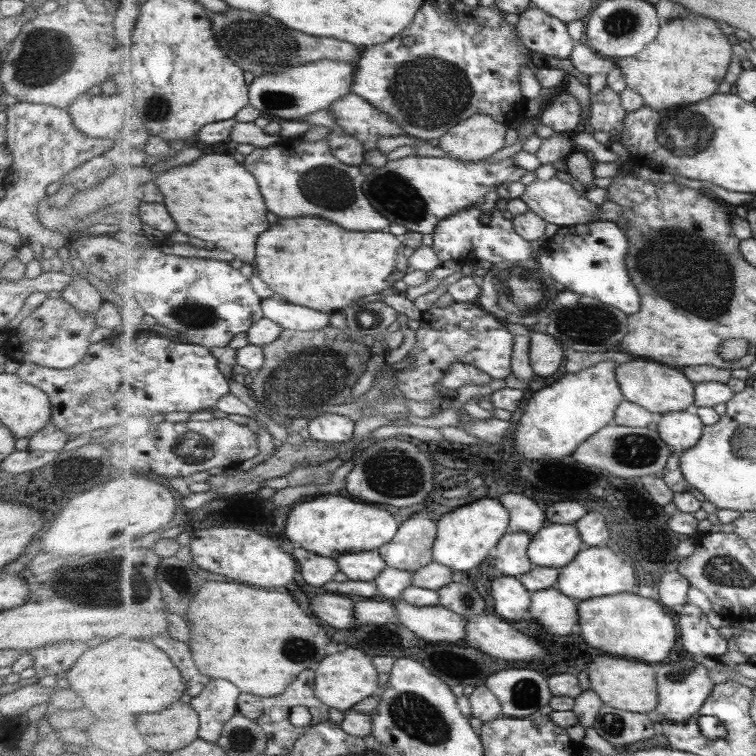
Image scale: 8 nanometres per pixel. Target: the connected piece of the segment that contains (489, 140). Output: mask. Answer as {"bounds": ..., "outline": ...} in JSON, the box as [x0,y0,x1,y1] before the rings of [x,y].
{"bounds":[439,114,510,161],"outline":[[[478,114],[455,126],[439,140],[439,146],[459,160],[485,161],[505,146],[510,128],[492,116]]]}

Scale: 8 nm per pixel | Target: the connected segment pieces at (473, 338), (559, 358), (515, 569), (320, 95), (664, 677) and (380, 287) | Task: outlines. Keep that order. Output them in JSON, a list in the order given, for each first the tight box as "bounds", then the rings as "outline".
[{"bounds":[394,303,514,406],"outline":[[[457,303],[444,308],[431,307],[421,313],[421,325],[416,331],[416,343],[408,352],[408,358],[414,365],[408,369],[401,369],[394,376],[398,384],[398,390],[409,400],[419,402],[431,402],[437,406],[444,404],[449,399],[450,390],[443,388],[441,382],[454,364],[464,362],[473,365],[490,374],[493,378],[507,378],[512,372],[512,354],[514,351],[514,335],[507,330],[505,322],[493,313],[487,312],[482,306],[475,306],[474,303]]]},{"bounds":[530,332,569,377],"outline":[[[535,332],[531,338],[530,361],[534,374],[542,377],[555,374],[563,366],[565,356],[569,355],[563,353],[567,351],[565,347],[560,340],[555,340],[555,337],[549,334]]]},{"bounds":[495,532,535,576],"outline":[[[508,532],[497,546],[495,567],[505,576],[527,574],[535,565],[527,554],[531,541],[526,532]]]},{"bounds":[250,60,355,120],"outline":[[[319,60],[287,68],[279,74],[255,77],[250,84],[250,105],[260,110],[264,117],[280,120],[303,120],[317,111],[329,109],[339,98],[351,94],[355,64]]]},{"bounds":[649,658,715,727],"outline":[[[685,658],[681,662],[673,662],[673,664],[669,662],[669,664],[659,666],[661,668],[658,668],[656,671],[659,704],[649,713],[649,717],[658,727],[669,720],[684,723],[700,711],[715,685],[711,680],[710,670],[705,668],[698,658],[692,660]]]},{"bounds":[253,218,410,312],"outline":[[[281,218],[259,236],[257,260],[253,266],[271,290],[293,300],[293,304],[331,312],[363,296],[393,291],[395,282],[403,281],[409,272],[410,252],[403,238],[390,230],[349,232],[323,218]]]}]

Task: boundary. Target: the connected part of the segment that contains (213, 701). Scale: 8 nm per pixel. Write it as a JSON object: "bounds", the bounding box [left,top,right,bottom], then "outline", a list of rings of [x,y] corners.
{"bounds":[191,679,242,744],"outline":[[[211,679],[211,682],[199,693],[191,698],[191,706],[200,714],[199,739],[215,744],[223,734],[226,724],[238,714],[238,700],[242,690],[230,680]]]}

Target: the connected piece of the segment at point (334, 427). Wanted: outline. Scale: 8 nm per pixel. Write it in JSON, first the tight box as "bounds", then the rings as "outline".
{"bounds":[307,413,355,442],"outline":[[[327,413],[309,421],[307,429],[317,441],[350,442],[355,434],[355,421],[341,414]]]}

